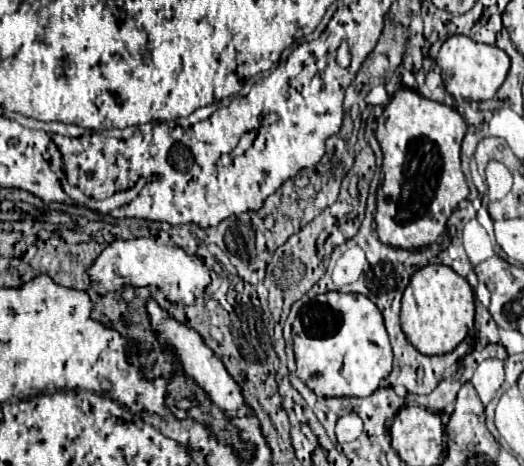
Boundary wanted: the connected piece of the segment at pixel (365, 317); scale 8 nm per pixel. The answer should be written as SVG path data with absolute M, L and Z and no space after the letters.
M326 292L304 304L292 324L292 340L296 354L296 374L316 396L370 396L392 370L392 348L384 328L380 310L364 294Z

